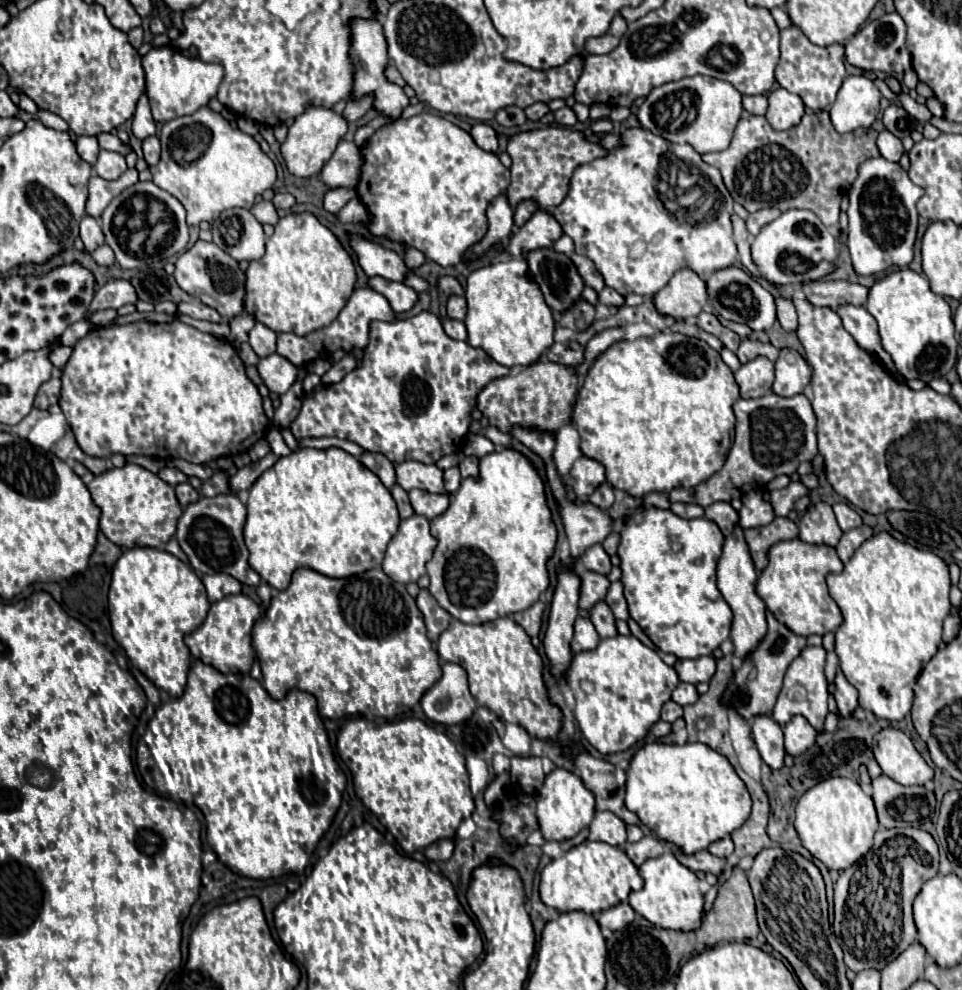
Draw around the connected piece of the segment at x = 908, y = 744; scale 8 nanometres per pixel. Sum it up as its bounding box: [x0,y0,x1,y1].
[874,729,934,785]

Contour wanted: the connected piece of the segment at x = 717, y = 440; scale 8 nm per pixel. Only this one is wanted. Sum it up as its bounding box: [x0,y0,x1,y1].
[572,331,740,497]

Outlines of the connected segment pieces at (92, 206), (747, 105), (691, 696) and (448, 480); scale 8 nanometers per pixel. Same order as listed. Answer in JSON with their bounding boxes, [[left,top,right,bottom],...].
[[86,169,138,217],[742,95,768,115],[672,683,698,705],[444,467,460,493]]

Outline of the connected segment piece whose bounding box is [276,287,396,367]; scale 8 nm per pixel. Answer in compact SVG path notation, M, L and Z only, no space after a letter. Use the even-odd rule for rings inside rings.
M372 287L354 289L346 307L340 311L340 315L336 317L336 321L332 325L328 325L324 329L318 329L318 331L312 331L308 335L280 333L276 351L282 357L286 357L290 363L294 363L296 367L304 367L304 365L308 365L310 361L314 361L316 357L320 357L324 353L336 353L336 351L352 353L352 349L366 349L368 339L370 339L370 323L372 321L394 321L394 319L396 319L396 315L390 309L390 303L386 301L386 297L382 297Z

